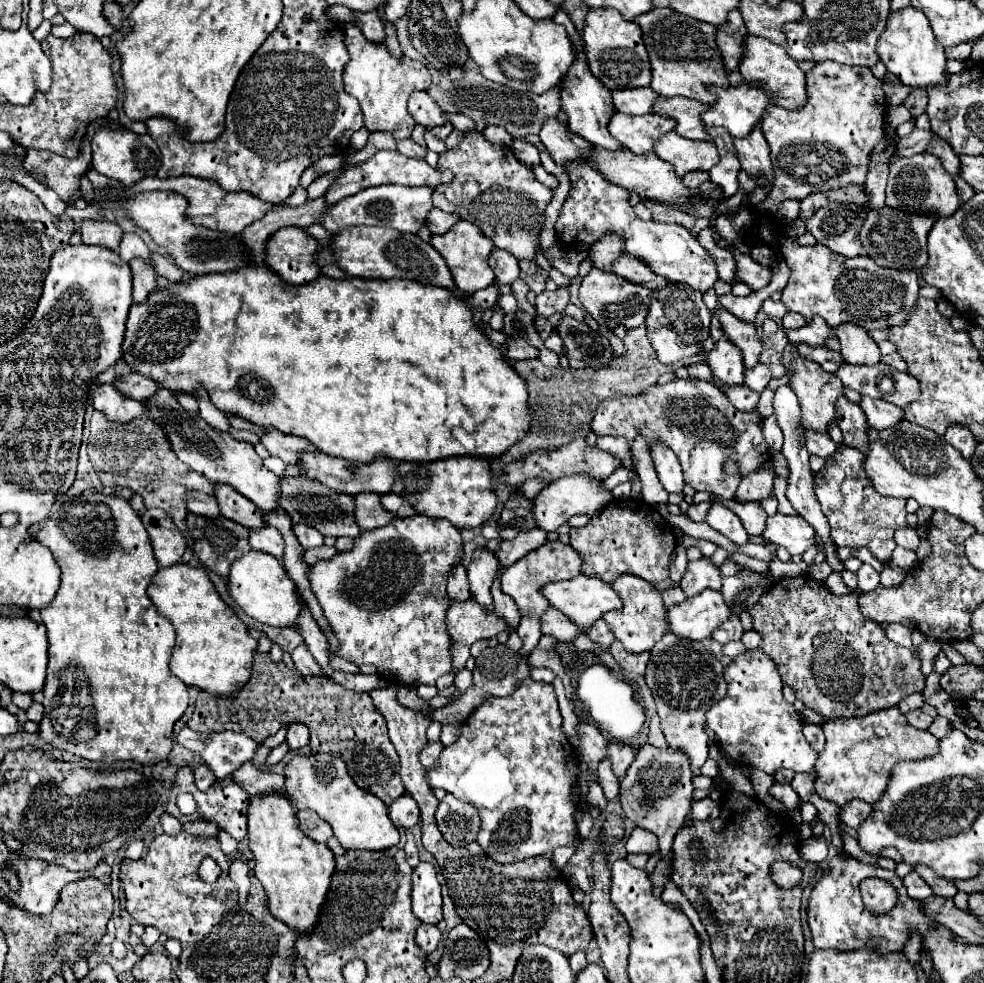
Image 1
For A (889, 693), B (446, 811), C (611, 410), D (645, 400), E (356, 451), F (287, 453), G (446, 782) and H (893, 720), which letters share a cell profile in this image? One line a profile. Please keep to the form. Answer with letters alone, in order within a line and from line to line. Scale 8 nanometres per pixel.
A
B
C D
E
F
G
H

